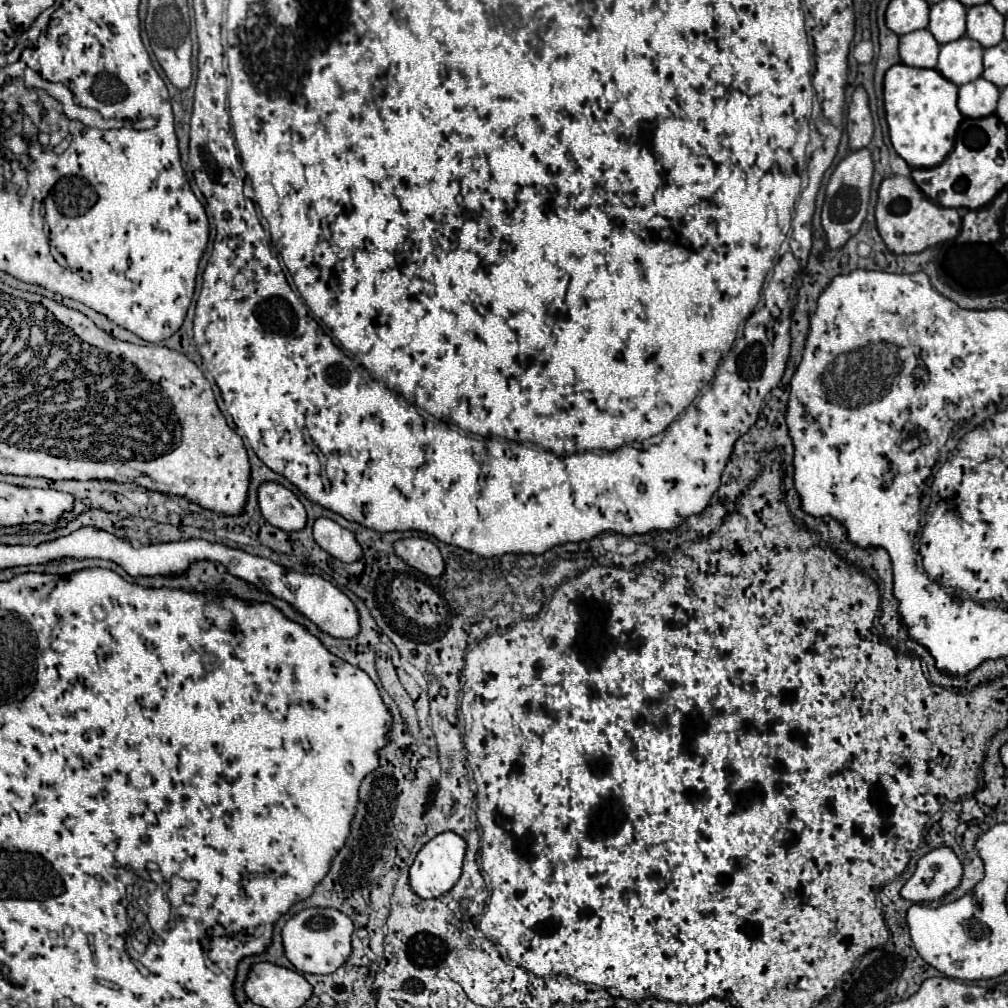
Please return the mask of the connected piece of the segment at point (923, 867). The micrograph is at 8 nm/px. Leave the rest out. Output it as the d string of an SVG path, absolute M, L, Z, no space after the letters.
M940 847L918 861L914 875L902 887L900 895L914 903L938 901L960 885L962 863L952 849Z

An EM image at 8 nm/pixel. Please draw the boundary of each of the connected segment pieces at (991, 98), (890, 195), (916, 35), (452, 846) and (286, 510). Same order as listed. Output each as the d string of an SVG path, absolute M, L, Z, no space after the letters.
M978 77L976 81L970 81L960 87L958 93L958 109L962 115L978 119L978 117L988 117L996 111L996 103L1000 97L1000 89L986 81L984 77Z
M894 175L886 177L878 189L876 223L880 237L892 253L920 253L928 247L954 239L960 233L962 217L958 209L940 207L928 199L910 177Z
M928 29L912 31L900 37L900 57L902 57L902 63L910 67L934 69L938 61L938 51L940 51L940 45L936 43L934 35Z
M444 831L444 833L436 835L434 839L430 839L418 851L414 865L410 867L410 885L416 891L416 895L420 895L422 899L434 899L434 897L440 897L446 891L450 891L462 873L462 861L464 861L466 849L468 849L466 841L454 831Z
M266 481L258 487L258 507L264 519L278 529L300 531L306 525L304 505L280 483Z

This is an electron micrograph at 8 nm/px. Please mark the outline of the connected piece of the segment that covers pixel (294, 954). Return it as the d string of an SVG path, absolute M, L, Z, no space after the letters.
M304 909L290 921L286 921L282 929L286 957L300 973L334 973L338 967L346 963L346 959L352 953L352 931L352 919L338 909Z

